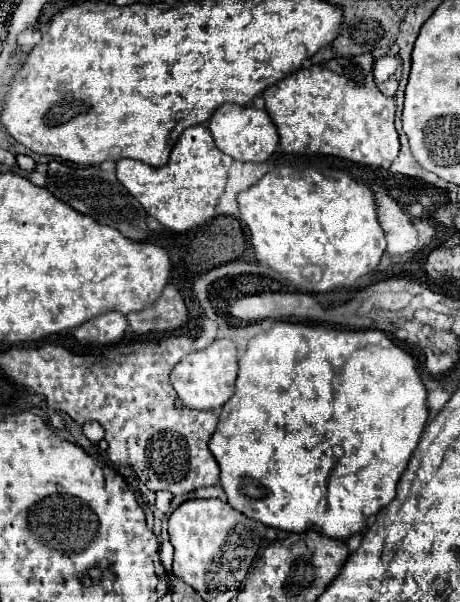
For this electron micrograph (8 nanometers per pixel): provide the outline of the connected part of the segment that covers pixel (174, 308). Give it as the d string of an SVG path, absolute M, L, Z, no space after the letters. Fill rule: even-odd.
M168 284L162 296L156 300L152 308L142 312L134 312L128 318L128 324L134 334L148 334L160 330L176 330L188 324L188 308L184 304L182 294L174 284Z

